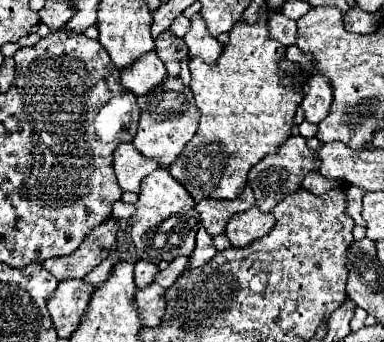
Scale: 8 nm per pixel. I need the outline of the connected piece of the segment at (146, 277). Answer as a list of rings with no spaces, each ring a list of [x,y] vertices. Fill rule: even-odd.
[[[138,261],[136,267],[134,267],[134,281],[136,281],[136,287],[142,289],[142,287],[148,287],[154,277],[158,275],[158,267],[154,263],[148,263],[148,261]]]

